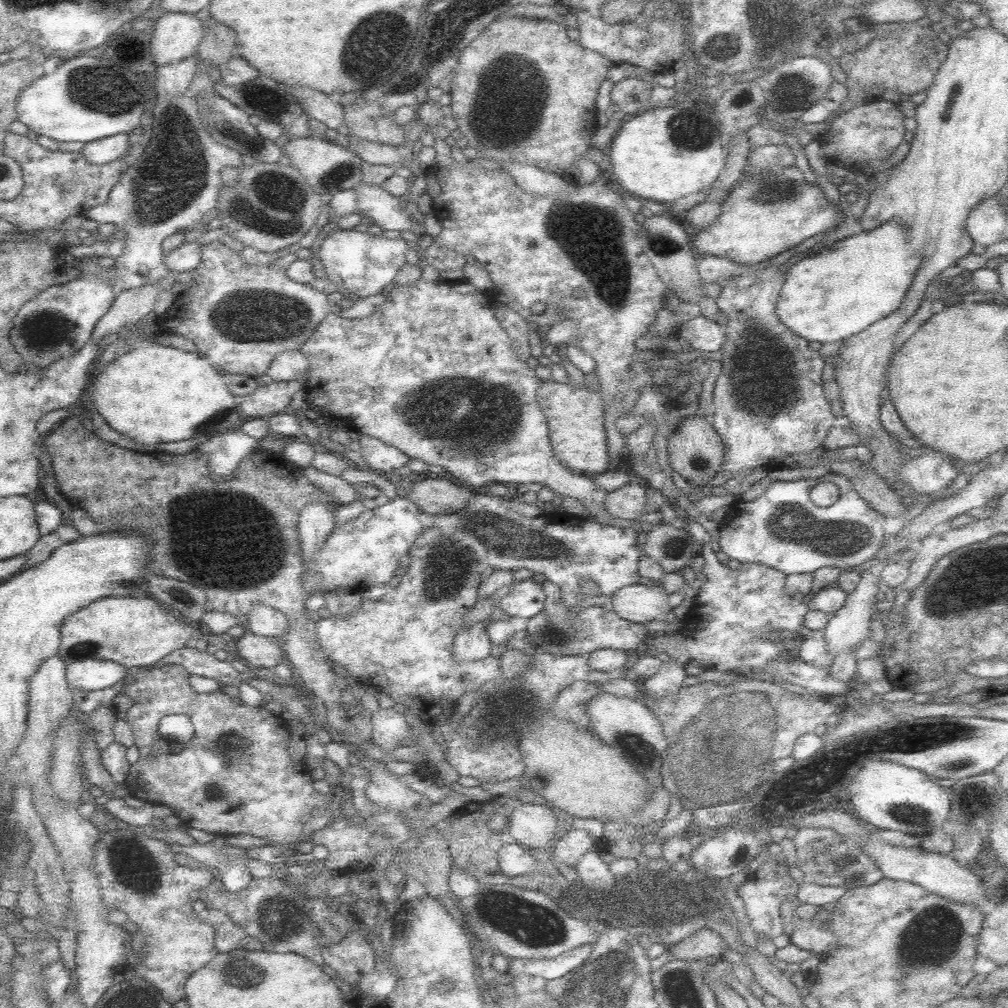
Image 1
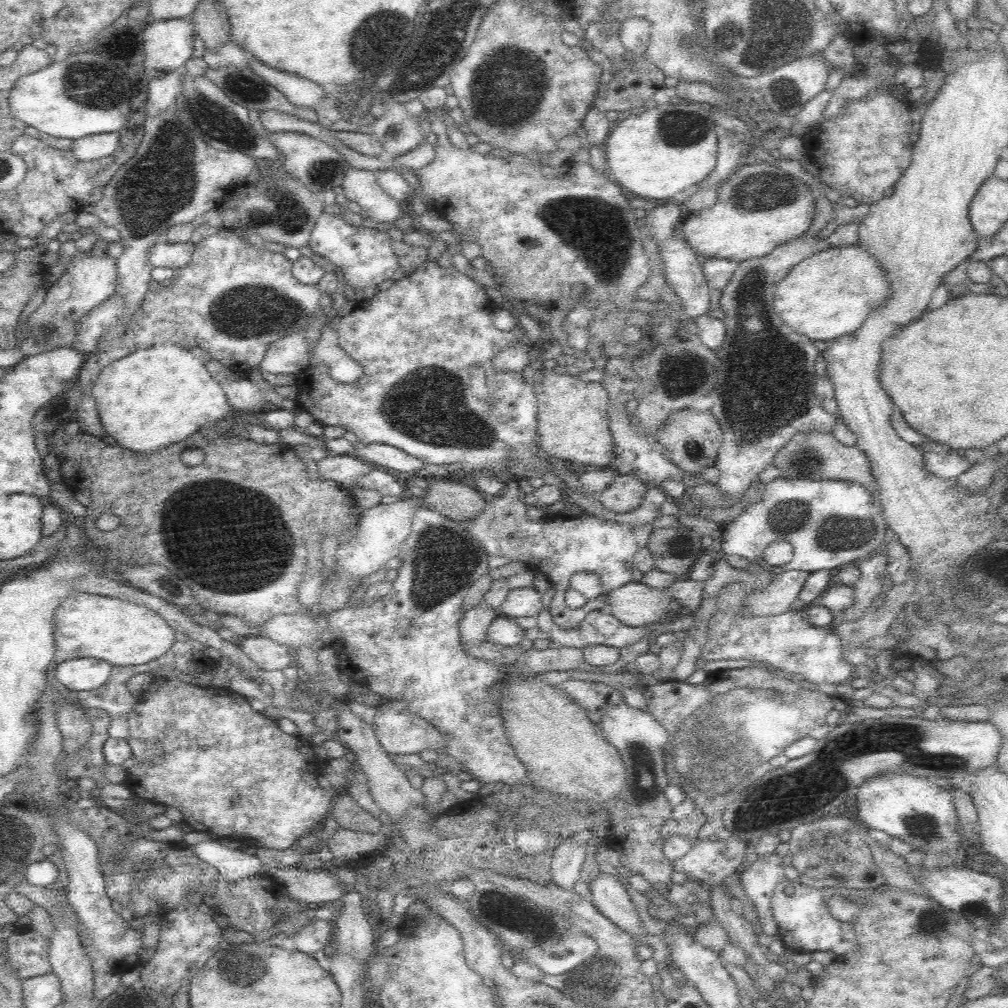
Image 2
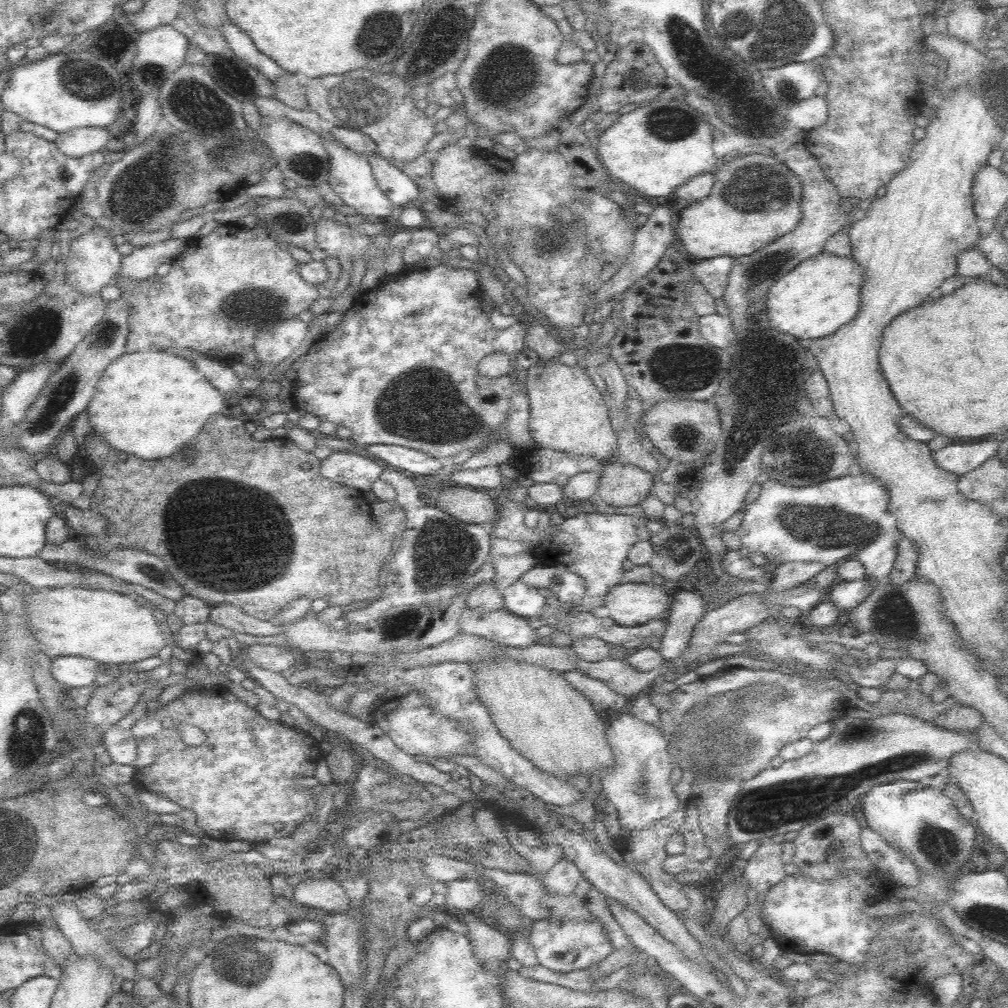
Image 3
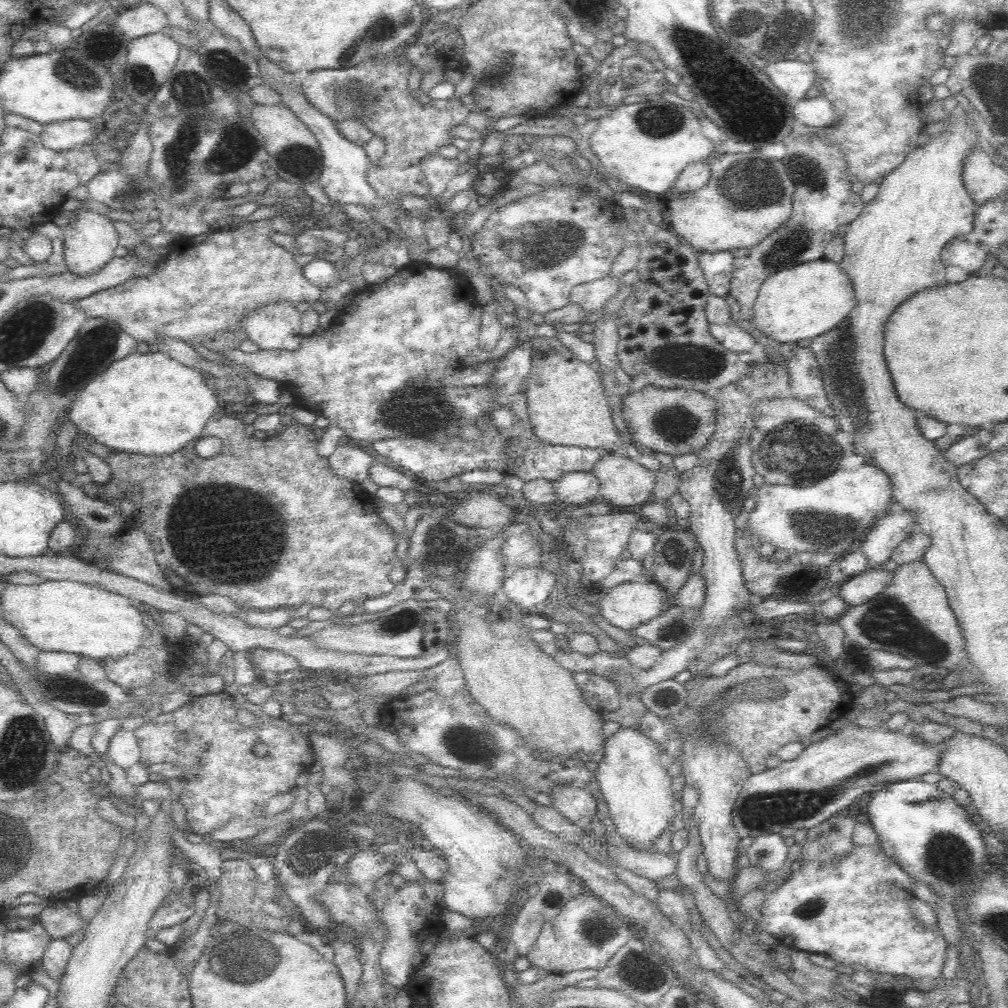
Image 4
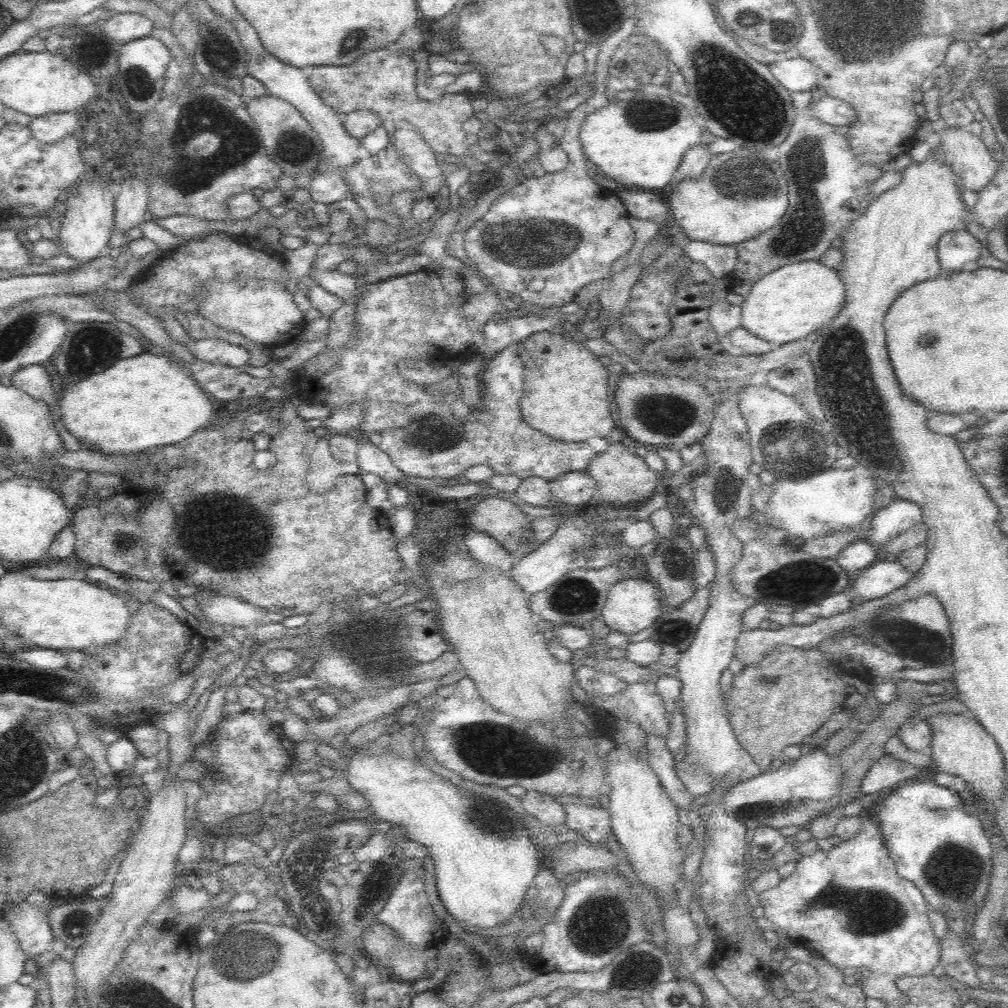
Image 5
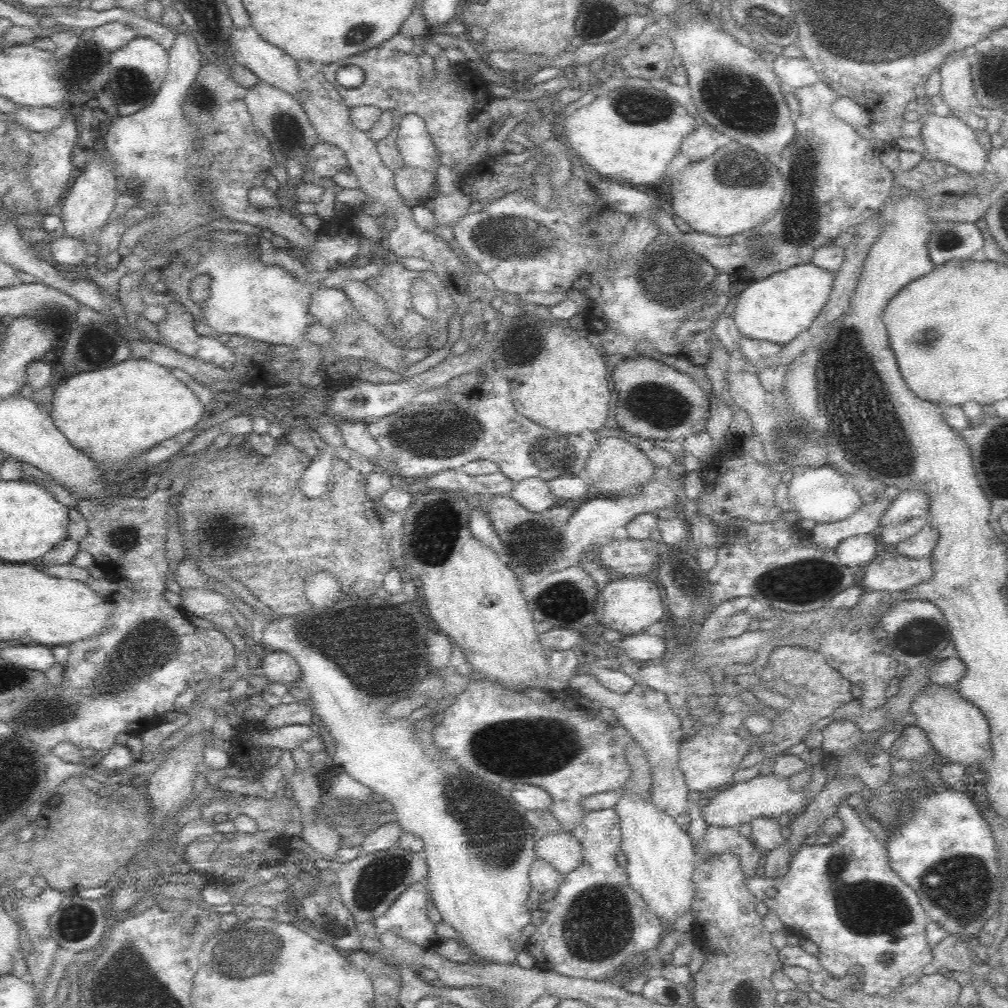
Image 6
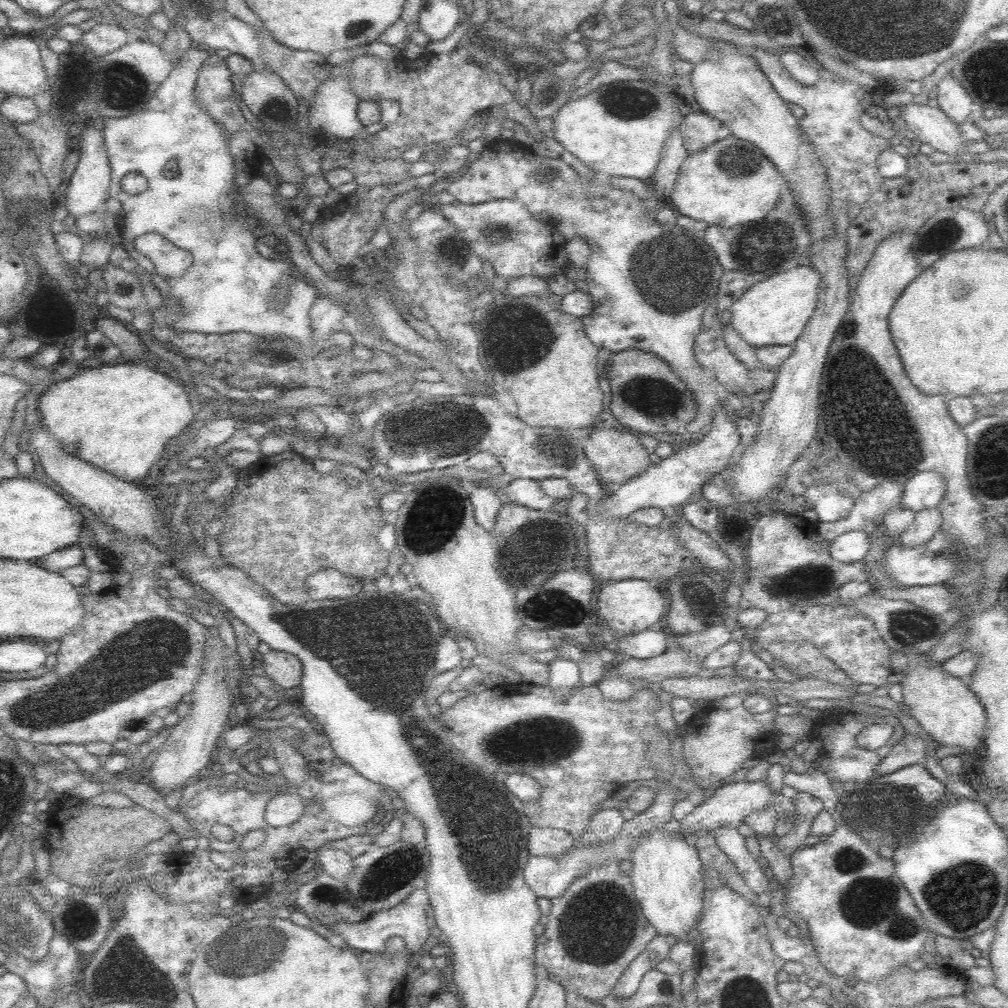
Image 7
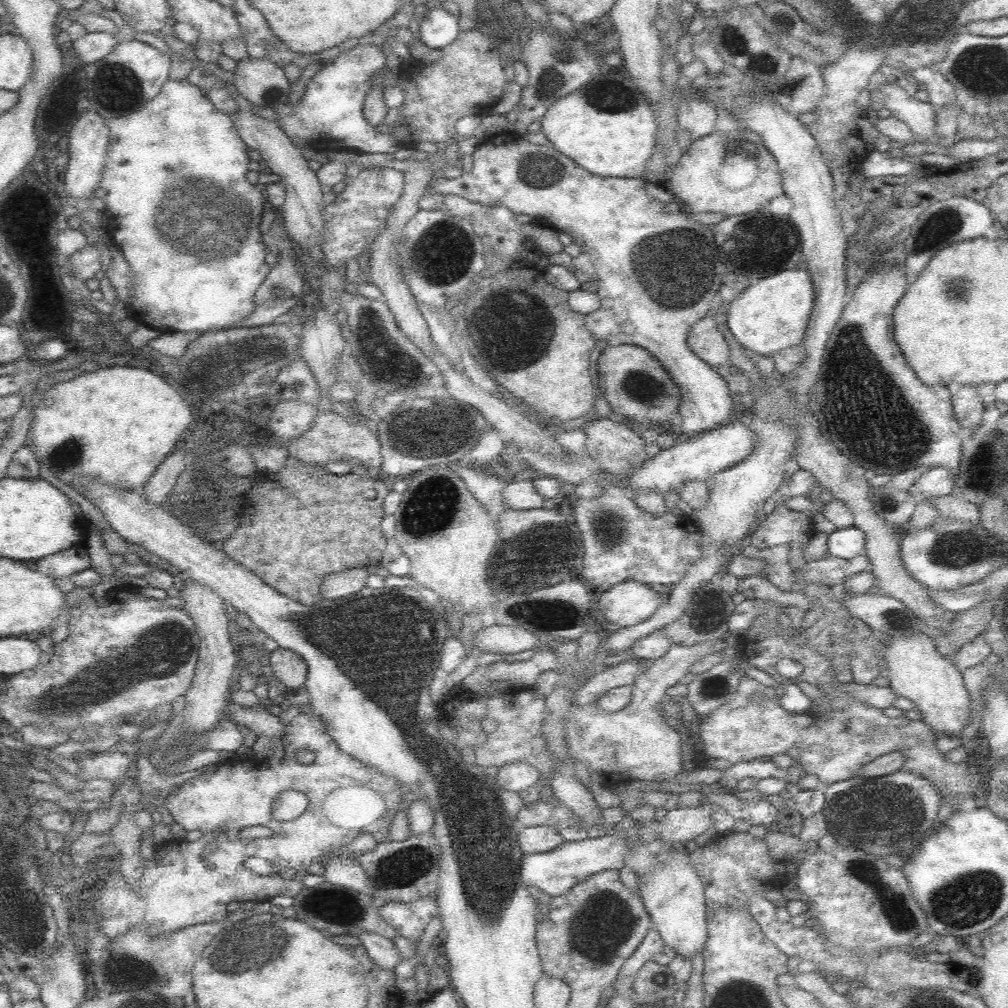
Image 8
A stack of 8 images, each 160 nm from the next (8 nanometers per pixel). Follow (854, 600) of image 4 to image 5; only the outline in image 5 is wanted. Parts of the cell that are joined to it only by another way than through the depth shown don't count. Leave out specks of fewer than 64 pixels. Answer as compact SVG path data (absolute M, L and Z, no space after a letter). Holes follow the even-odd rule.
M877 559L855 579L852 596L861 603L882 598L910 582L913 574L899 561Z

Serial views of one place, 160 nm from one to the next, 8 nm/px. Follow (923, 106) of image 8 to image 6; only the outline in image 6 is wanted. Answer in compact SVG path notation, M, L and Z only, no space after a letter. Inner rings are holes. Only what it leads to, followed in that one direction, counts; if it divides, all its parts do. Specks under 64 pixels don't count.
M920 109L918 120L923 125L920 137L924 142L924 147L926 147L925 152L927 153L924 154L924 157L929 155L934 160L941 160L970 174L978 174L978 172L985 169L987 149L982 148L976 137L975 130L966 124L965 119L953 113L942 117Z

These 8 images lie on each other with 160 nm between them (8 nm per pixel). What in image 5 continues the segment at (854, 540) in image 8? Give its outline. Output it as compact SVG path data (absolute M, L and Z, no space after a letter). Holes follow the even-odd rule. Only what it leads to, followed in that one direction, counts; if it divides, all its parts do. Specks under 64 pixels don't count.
M862 537L858 542L852 542L838 555L838 565L855 580L878 559L878 548Z

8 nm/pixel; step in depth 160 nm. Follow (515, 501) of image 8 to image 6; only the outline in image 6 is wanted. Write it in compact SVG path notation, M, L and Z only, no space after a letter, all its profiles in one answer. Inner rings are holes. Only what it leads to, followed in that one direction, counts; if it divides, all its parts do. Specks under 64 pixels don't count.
M541 477L525 478L513 484L510 496L530 512L542 512L556 506L557 499Z

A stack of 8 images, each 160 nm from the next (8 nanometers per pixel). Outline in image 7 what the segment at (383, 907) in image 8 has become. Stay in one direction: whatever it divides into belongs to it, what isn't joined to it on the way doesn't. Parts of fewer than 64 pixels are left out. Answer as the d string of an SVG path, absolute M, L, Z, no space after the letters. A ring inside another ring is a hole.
M419 888L411 892L400 904L380 912L376 911L366 917L365 920L333 924L334 934L339 934L342 940L358 953L362 951L373 953L384 951L384 944L388 938L400 936L405 942L405 949L411 955L418 952L430 936L432 920L426 916L426 909L429 906L429 896L426 889Z

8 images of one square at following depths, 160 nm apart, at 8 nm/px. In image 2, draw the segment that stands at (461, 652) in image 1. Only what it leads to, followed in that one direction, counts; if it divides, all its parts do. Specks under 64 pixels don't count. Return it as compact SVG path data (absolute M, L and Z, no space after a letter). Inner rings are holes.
M478 602L470 608L459 623L459 633L463 644L478 644L486 641L486 630L497 618L497 610L494 610L484 603Z

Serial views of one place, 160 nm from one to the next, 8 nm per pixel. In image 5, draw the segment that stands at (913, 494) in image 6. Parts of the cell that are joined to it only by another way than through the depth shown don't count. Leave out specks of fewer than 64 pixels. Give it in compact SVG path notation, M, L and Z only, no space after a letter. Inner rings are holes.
M895 498L887 506L874 512L874 518L866 522L866 530L870 530L867 532L868 542L876 547L921 522L921 508L910 500Z

